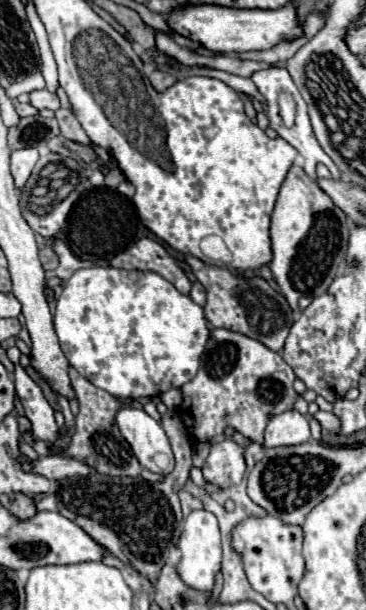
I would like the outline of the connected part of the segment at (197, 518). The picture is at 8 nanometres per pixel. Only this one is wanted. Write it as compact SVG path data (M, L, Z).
M195 509L189 513L189 517L183 523L183 533L179 539L179 549L181 549L181 561L177 565L177 573L181 579L199 591L211 591L215 573L221 569L221 535L217 527L217 519L213 513L205 509Z

